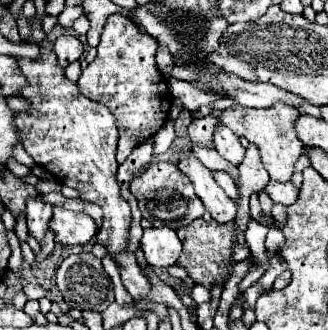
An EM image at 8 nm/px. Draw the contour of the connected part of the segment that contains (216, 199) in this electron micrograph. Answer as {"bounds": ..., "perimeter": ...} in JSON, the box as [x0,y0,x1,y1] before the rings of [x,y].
{"bounds":[178,150,236,224],"perimeter":[[[180,150],[178,168],[184,174],[188,174],[198,198],[204,202],[206,210],[212,214],[212,220],[216,220],[218,224],[234,222],[236,204],[214,182],[214,178],[210,176],[210,170],[206,166],[202,166],[202,162],[192,154],[192,150]]]}

